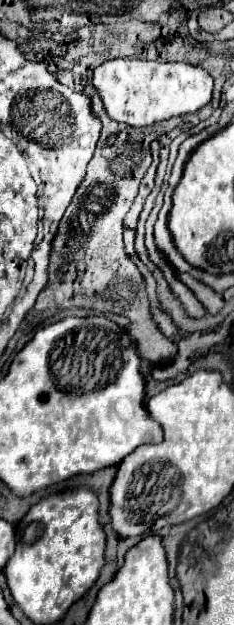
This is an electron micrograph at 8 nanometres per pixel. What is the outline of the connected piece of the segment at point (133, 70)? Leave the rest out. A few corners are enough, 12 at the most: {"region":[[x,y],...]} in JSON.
{"region":[[111,59],[93,87],[145,127],[199,111],[213,77],[189,63]]}

